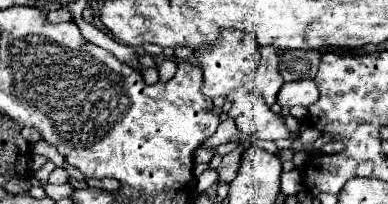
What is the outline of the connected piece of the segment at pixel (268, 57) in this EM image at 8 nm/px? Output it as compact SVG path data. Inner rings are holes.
M264 46L260 48L262 52L262 60L260 60L260 68L250 84L250 90L256 90L264 96L264 102L268 106L272 106L276 102L276 94L280 92L284 80L278 72L278 52L276 48L272 46Z

